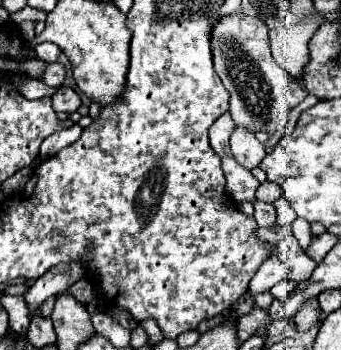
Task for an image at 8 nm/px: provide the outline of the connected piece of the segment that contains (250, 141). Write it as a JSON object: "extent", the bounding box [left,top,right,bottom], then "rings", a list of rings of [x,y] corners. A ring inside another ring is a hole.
{"extent":[231,128,267,170],"rings":[[[235,128],[233,136],[231,136],[231,152],[233,152],[235,160],[247,170],[257,168],[259,162],[267,154],[265,146],[247,128]]]}

